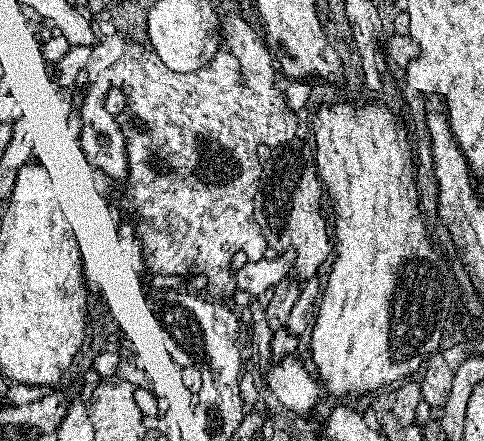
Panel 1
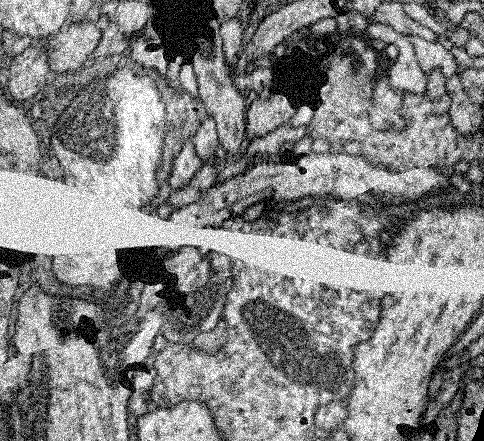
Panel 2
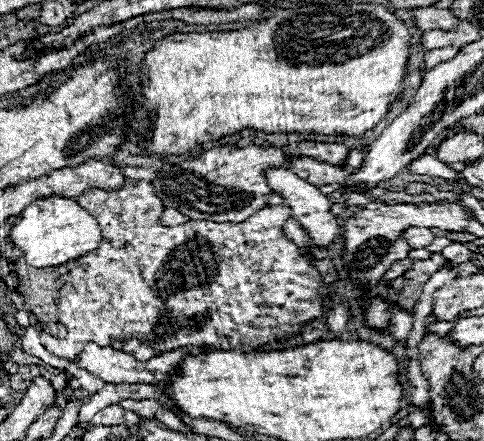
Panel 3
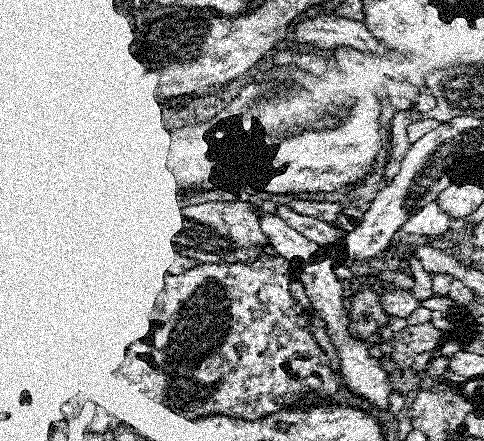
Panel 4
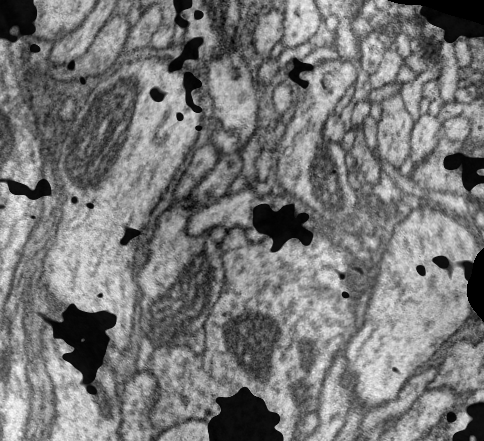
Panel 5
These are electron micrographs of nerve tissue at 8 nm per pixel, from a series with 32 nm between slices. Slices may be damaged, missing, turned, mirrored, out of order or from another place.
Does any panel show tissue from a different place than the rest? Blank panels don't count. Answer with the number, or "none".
none

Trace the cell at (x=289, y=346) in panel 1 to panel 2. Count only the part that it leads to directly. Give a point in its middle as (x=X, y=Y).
(x=206, y=140)

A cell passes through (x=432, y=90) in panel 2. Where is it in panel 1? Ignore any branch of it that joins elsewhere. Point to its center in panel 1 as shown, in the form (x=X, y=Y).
(x=75, y=437)

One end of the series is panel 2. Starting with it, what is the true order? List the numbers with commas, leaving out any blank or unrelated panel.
2, 4, 3, 5, 1

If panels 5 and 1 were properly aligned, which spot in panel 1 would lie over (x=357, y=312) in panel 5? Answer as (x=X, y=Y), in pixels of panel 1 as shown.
(x=119, y=221)

